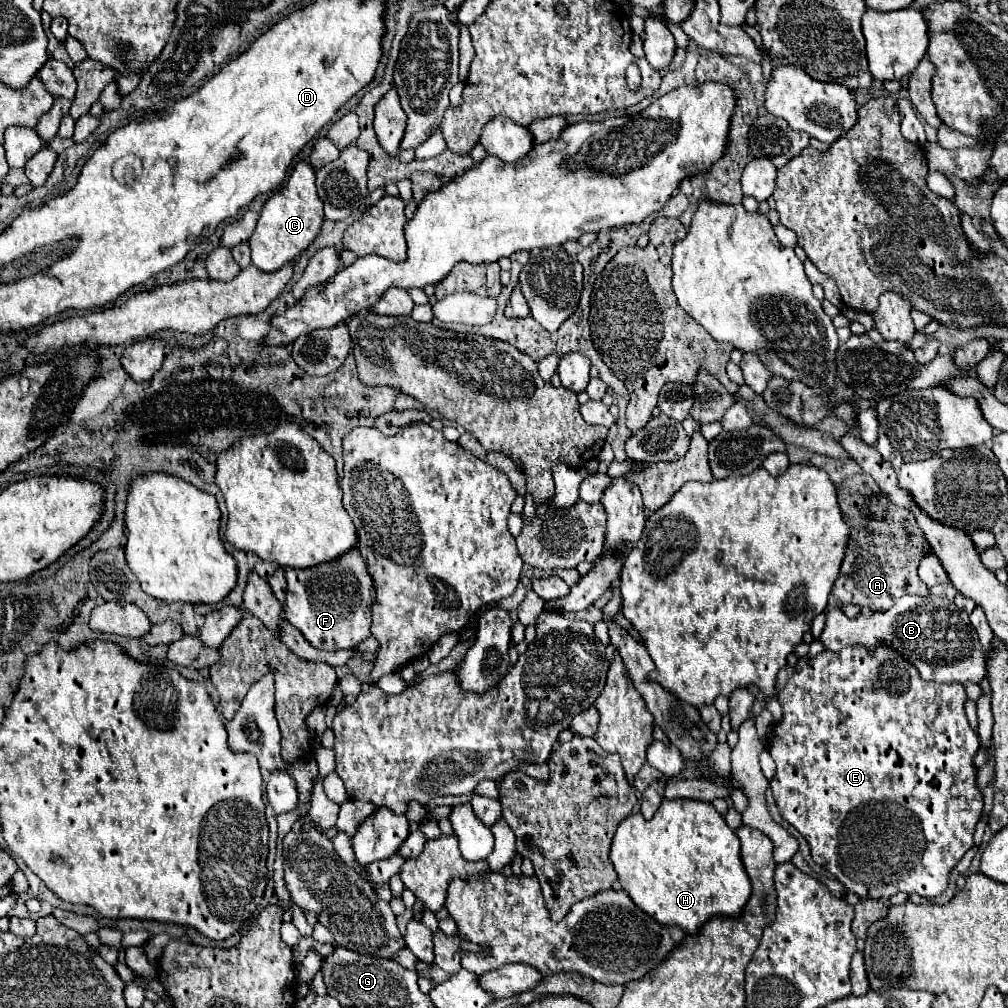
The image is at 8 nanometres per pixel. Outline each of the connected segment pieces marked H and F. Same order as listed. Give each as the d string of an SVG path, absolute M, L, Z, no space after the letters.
M663 799L651 821L643 819L641 813L635 813L617 827L611 845L611 861L623 889L647 915L651 915L661 925L673 925L689 935L695 935L711 917L741 915L751 895L751 881L745 873L739 849L741 847L735 831L729 829L725 819L711 803L693 799Z
M357 549L343 559L335 559L335 563L323 563L323 567L311 567L307 571L285 569L285 579L285 619L297 627L315 649L351 649L371 635L371 603L375 603L373 583L367 575L367 563L363 563Z

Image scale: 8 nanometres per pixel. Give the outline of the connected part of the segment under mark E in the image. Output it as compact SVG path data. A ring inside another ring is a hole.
M845 647L845 649L839 651L839 653L835 653L835 651L823 651L823 653L819 653L817 657L813 657L813 659L807 663L805 669L797 671L797 673L787 681L785 689L781 691L779 703L783 705L783 719L773 727L773 731L771 731L771 735L769 735L769 753L771 753L771 757L773 757L775 765L777 765L775 777L769 781L771 791L773 791L773 797L775 797L775 801L777 801L777 807L779 807L779 811L781 811L781 817L783 817L789 825L793 825L793 827L805 837L805 841L809 843L813 861L815 861L817 865L821 865L825 871L829 871L841 885L845 885L845 889L853 891L859 899L889 899L889 897L893 897L893 895L899 893L899 891L903 891L903 893L917 893L917 895L921 895L921 897L935 897L935 895L939 895L939 893L945 891L945 887L947 887L947 877L949 877L951 869L953 869L953 867L961 861L961 857L973 847L973 831L975 831L975 825L977 825L977 821L979 821L979 817L981 817L983 797L981 797L981 791L979 791L977 785L975 785L975 775L977 775L977 771L973 769L973 755L979 751L979 739L975 739L975 731L969 727L969 721L967 721L967 717L965 717L965 709L963 709L965 699L967 699L967 695L965 695L963 685L959 685L959 683L923 681L923 679L919 677L919 673L915 671L915 667L911 667L911 663L907 663L907 659L903 659L899 653L891 651L889 647L877 647L875 651L863 651L863 647Z

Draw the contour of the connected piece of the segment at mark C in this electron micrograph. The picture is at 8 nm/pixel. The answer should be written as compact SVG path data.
M299 161L287 181L287 193L277 191L273 193L257 219L257 227L253 235L249 237L249 247L251 247L251 263L265 273L277 271L281 265L293 261L301 251L307 249L307 245L319 235L323 223L323 201L317 195L315 189L315 169Z

